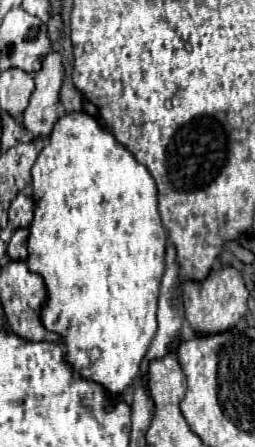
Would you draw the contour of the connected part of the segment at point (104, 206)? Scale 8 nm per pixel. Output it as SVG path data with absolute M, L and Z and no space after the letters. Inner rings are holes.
M70 113L64 115L62 119L56 121L52 133L50 133L50 143L44 147L38 155L38 161L34 163L32 169L32 195L36 203L34 211L34 221L30 225L30 237L28 237L28 269L44 279L46 285L46 303L42 305L40 311L40 321L42 325L60 335L66 355L64 361L72 367L74 373L78 373L82 379L90 379L94 383L100 383L108 393L110 393L110 405L106 407L108 411L114 409L114 405L120 401L122 393L126 387L134 383L140 371L140 363L146 357L146 351L158 331L158 321L156 321L156 303L158 303L158 291L160 291L160 281L164 275L164 251L166 251L166 231L160 221L158 213L158 199L156 199L156 183L148 169L140 165L128 149L124 149L120 143L116 143L114 135L102 127L94 117L86 113Z

